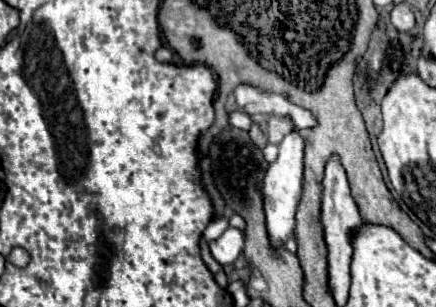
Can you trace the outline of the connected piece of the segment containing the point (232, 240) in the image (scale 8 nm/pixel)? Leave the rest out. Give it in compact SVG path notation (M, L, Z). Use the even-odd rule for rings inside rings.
M227 228L217 240L209 242L209 248L211 248L211 254L213 258L225 266L225 264L233 264L237 260L237 256L241 254L243 250L243 232L237 230L237 228Z

